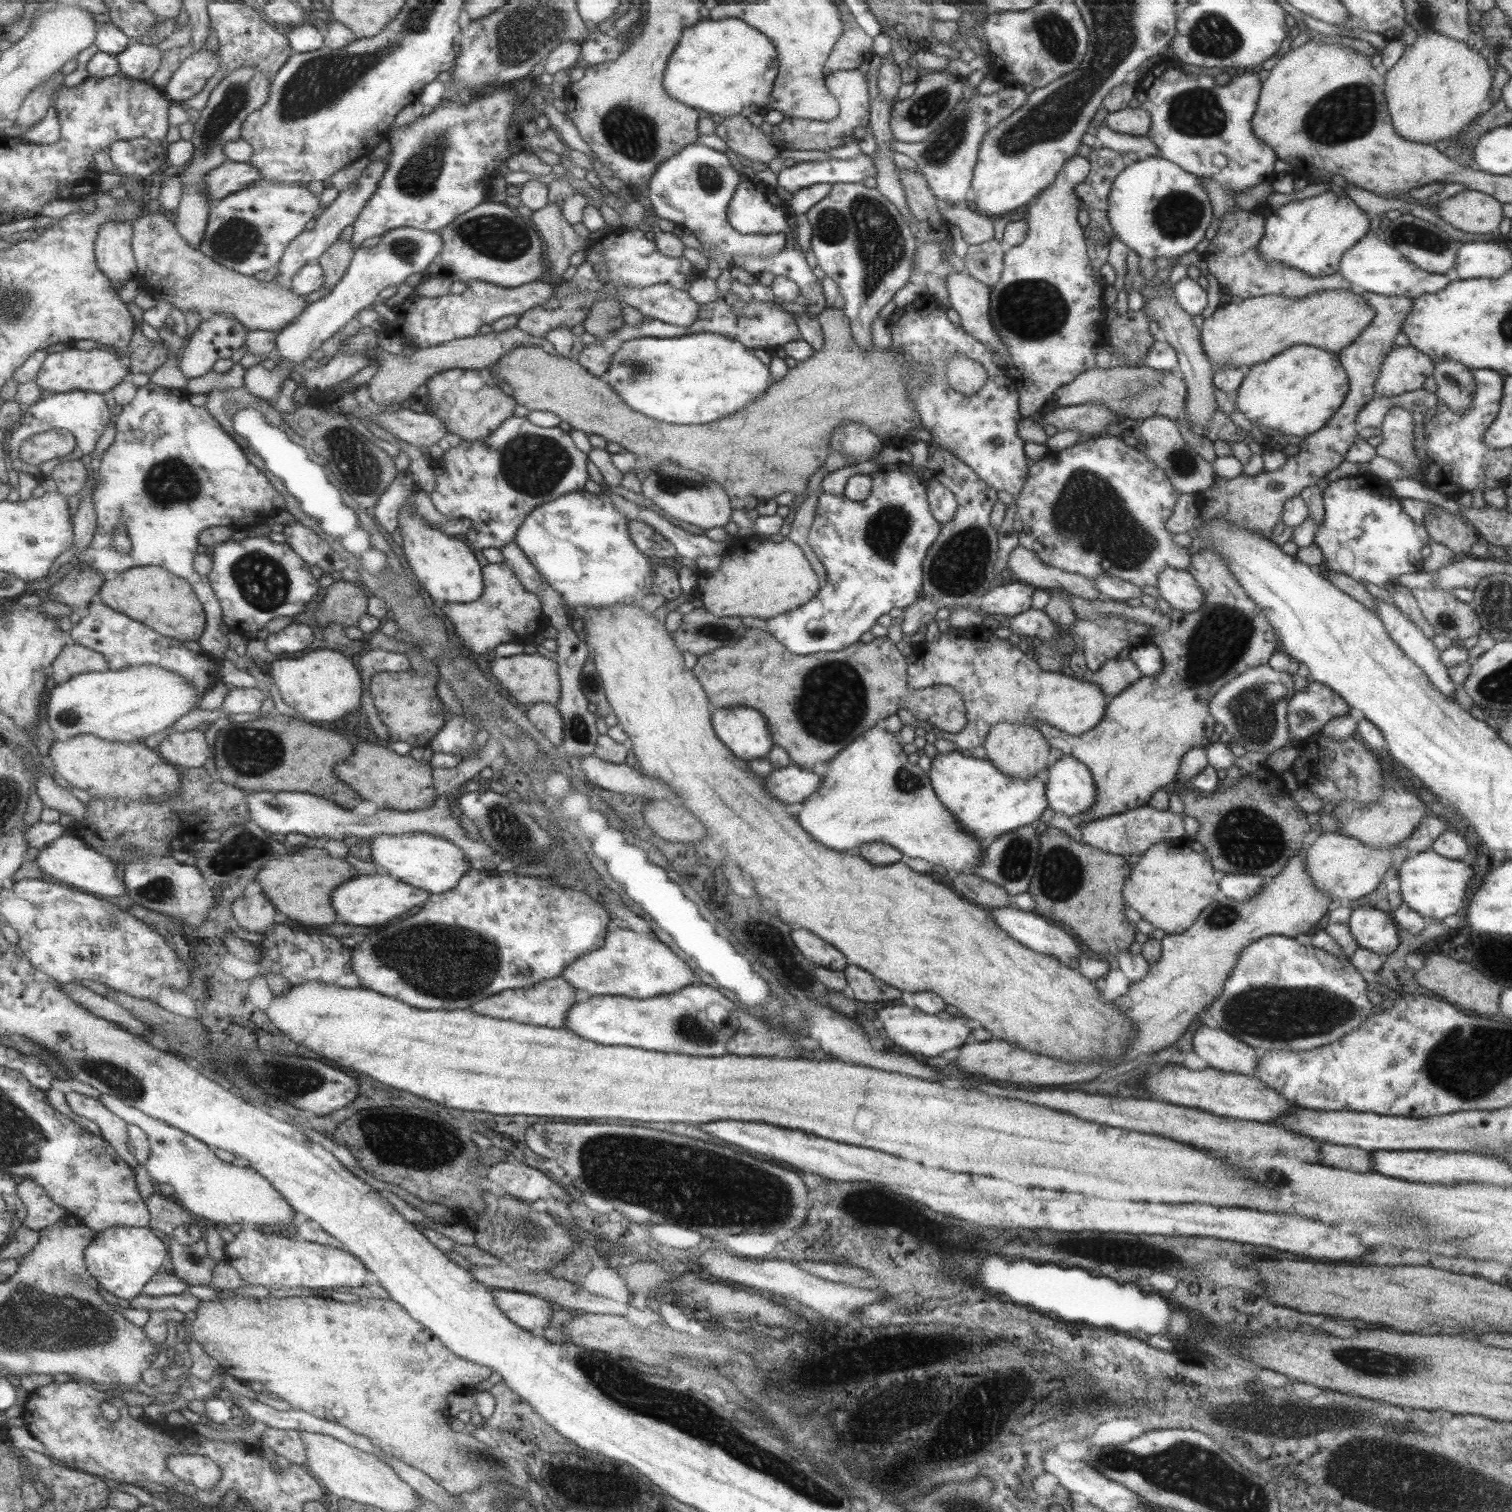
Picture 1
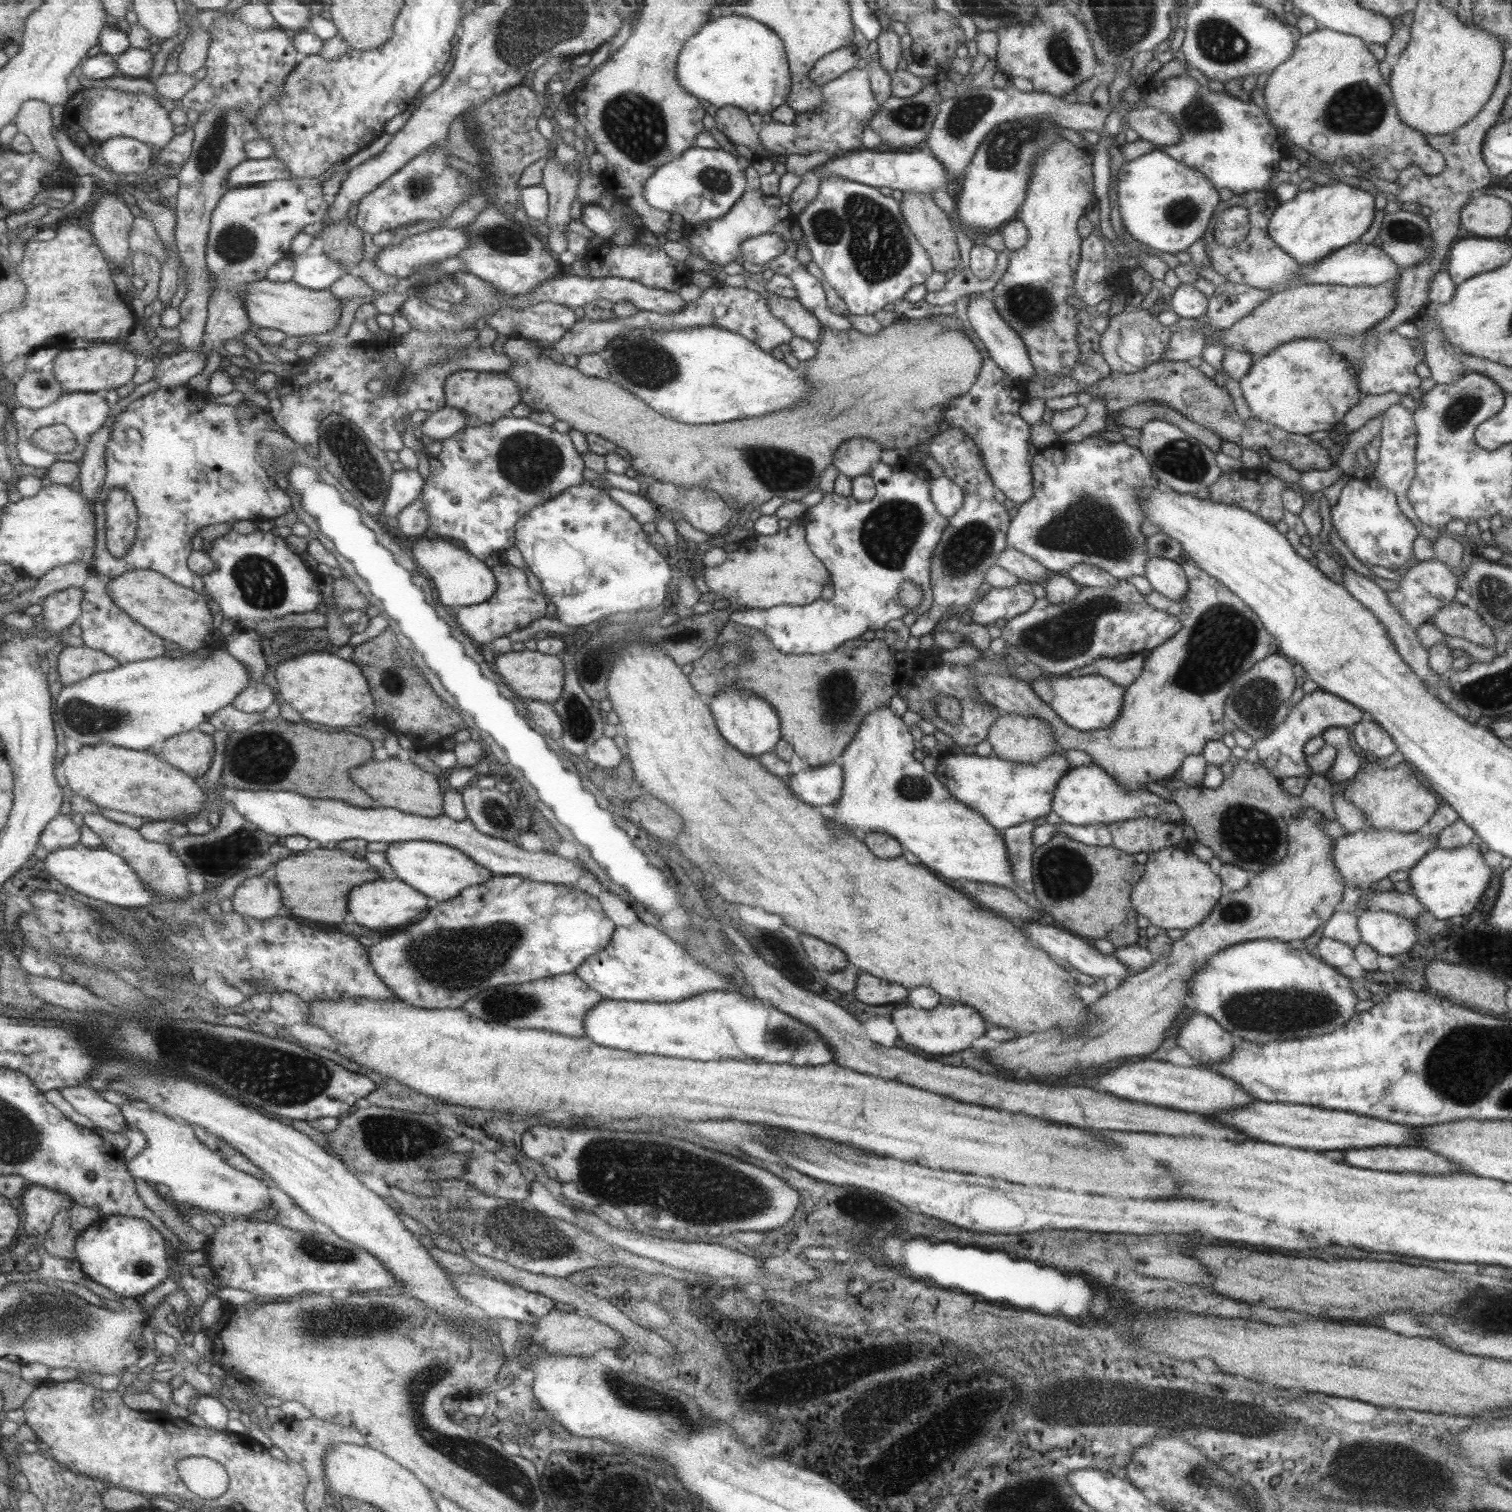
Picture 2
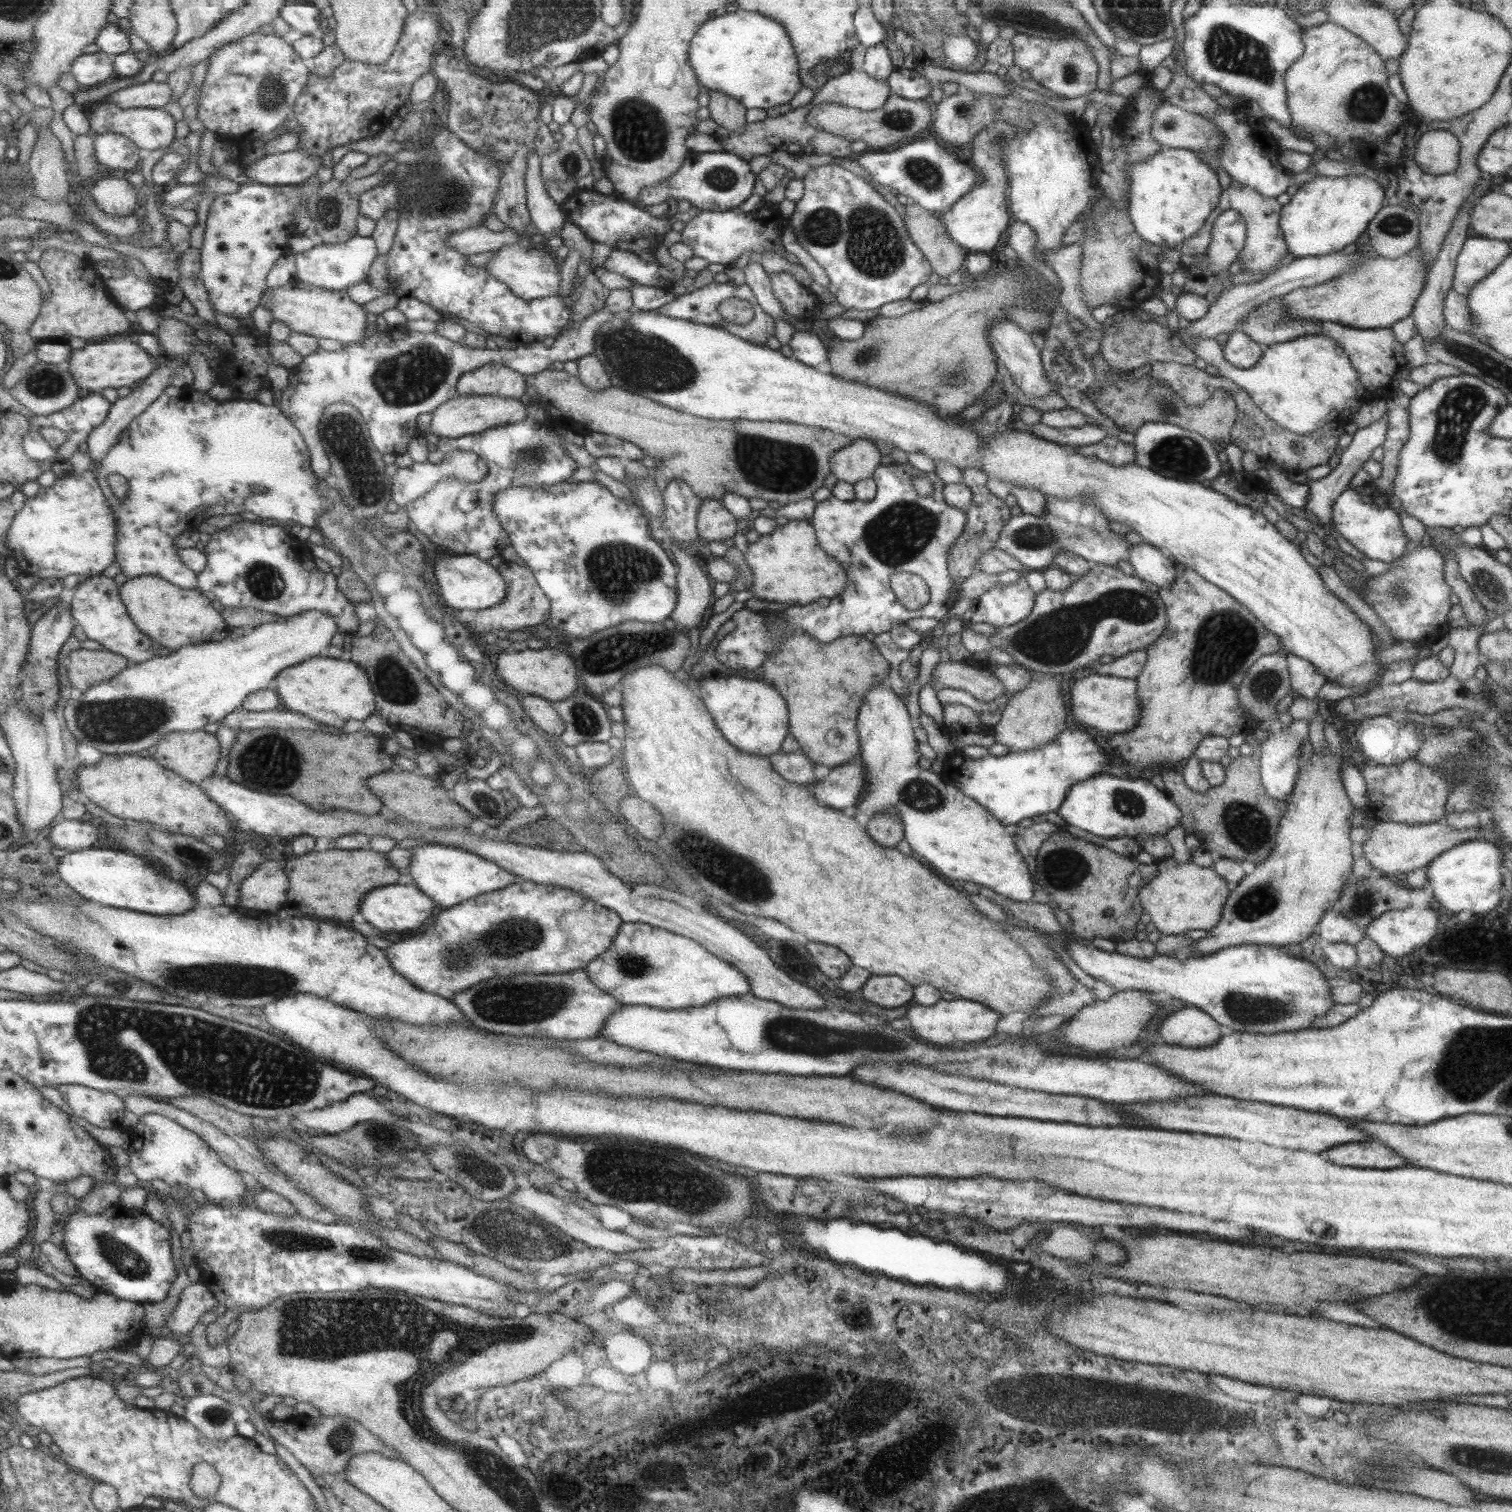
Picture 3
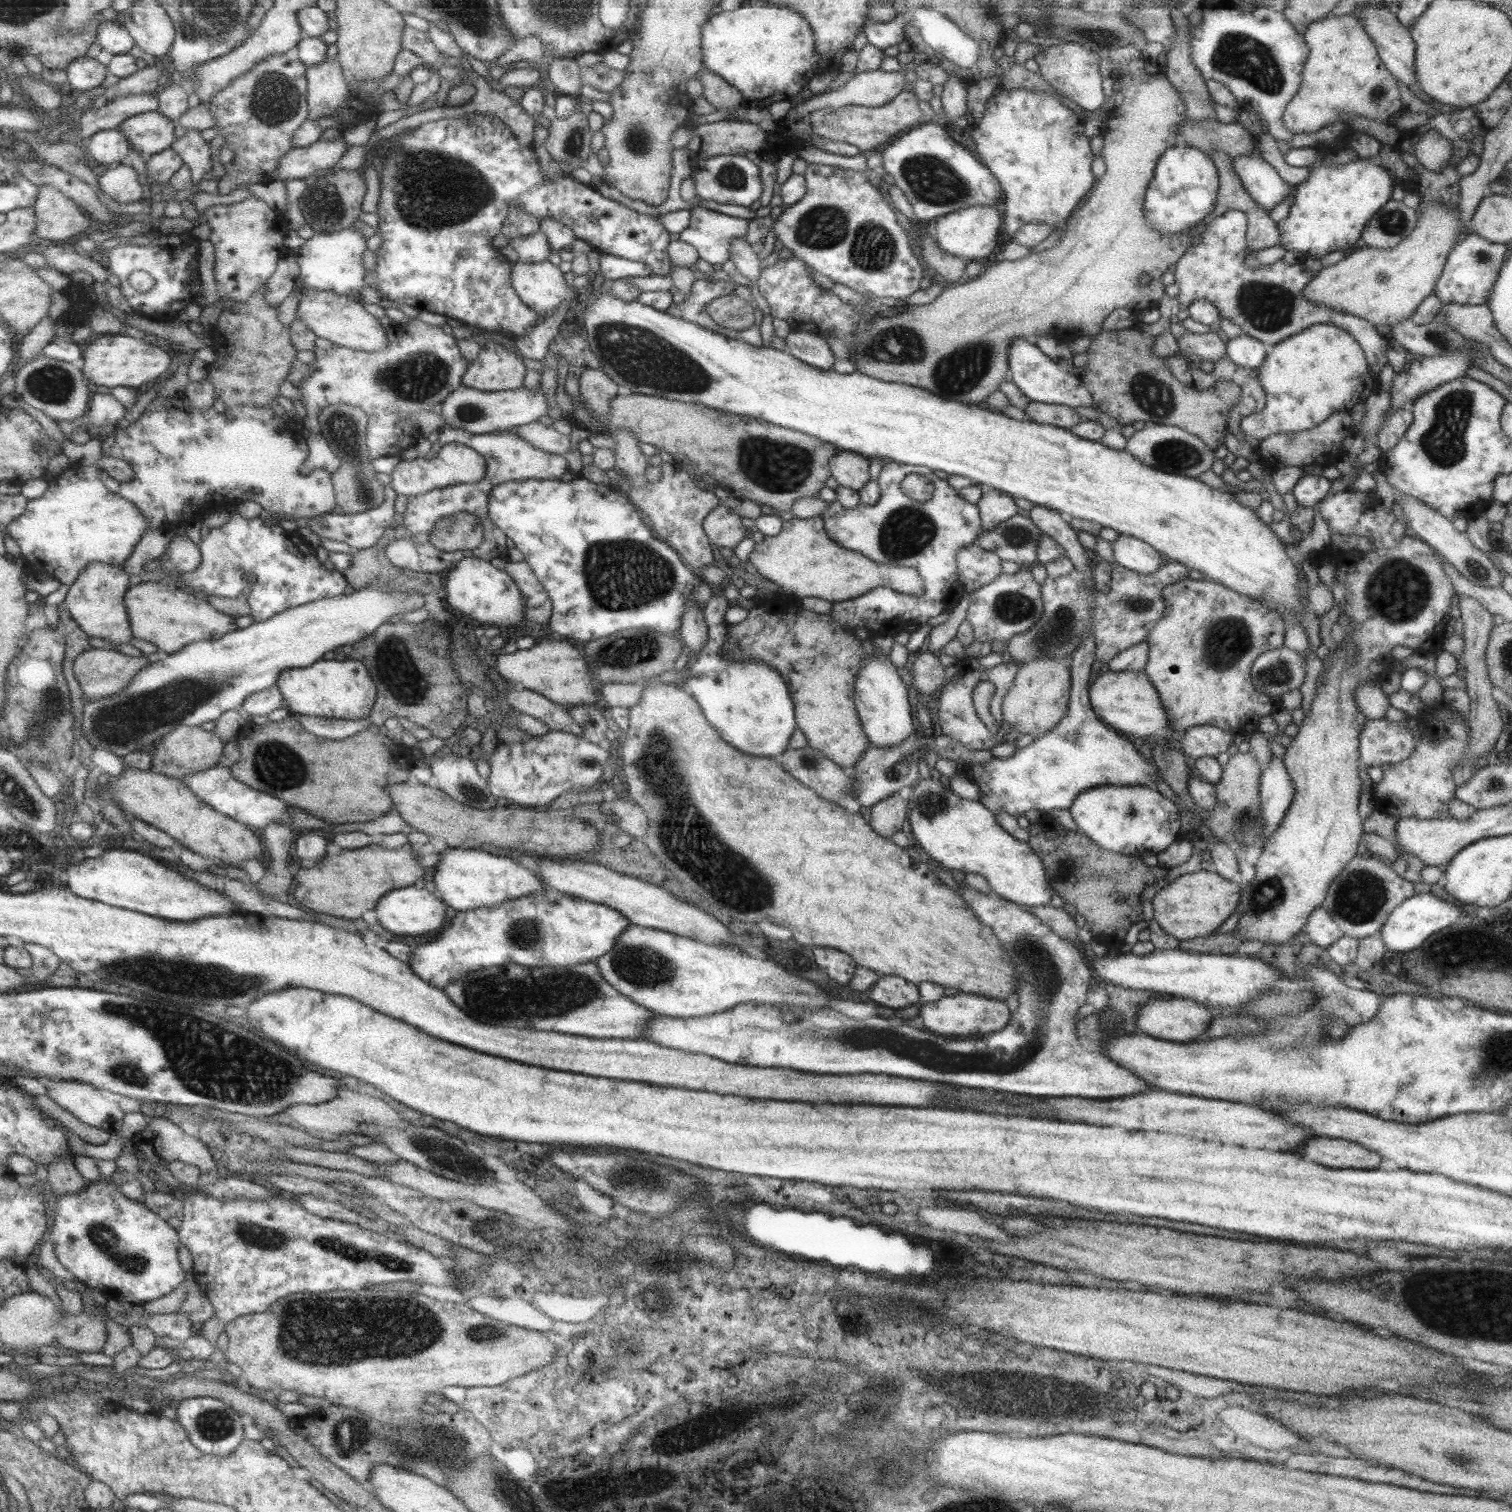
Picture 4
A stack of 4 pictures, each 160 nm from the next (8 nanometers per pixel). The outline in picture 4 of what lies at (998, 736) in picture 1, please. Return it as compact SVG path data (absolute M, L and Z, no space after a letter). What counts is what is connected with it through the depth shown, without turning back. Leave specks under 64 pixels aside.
M1036 658L1019 664L1013 686L1004 694L1000 706L1003 723L1018 734L1040 736L1051 730L1066 713L1070 689L1070 671L1065 667L1065 658Z

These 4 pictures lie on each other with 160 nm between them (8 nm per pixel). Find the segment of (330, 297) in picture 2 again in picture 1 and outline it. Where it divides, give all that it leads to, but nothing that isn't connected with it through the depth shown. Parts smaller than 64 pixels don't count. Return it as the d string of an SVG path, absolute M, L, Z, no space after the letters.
M147 212L134 223L132 247L139 266L138 275L143 277L143 284L149 286L151 295L158 298L158 301L167 301L183 314L197 311L201 315L202 322L213 319L217 315L229 315L229 317L235 317L249 331L279 332L303 314L305 308L309 308L309 304L305 302L305 297L295 294L294 288L279 286L275 281L259 281L254 277L235 272L213 260L213 257L207 256L200 248L191 246L179 232L175 218L168 214Z

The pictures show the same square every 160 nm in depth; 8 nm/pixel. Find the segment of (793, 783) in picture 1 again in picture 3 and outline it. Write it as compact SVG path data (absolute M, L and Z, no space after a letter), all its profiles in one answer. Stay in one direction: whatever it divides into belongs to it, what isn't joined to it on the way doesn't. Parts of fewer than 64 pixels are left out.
M855 756L847 764L831 767L827 776L807 786L813 798L824 806L837 810L857 806L867 786L865 767L861 765L859 756Z

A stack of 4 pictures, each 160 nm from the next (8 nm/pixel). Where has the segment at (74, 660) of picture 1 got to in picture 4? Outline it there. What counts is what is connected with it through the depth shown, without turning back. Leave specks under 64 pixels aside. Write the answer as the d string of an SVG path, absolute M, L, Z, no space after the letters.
M92 648L77 657L74 671L90 699L102 699L124 691L136 678L139 671L150 665L147 656L128 656L114 649Z

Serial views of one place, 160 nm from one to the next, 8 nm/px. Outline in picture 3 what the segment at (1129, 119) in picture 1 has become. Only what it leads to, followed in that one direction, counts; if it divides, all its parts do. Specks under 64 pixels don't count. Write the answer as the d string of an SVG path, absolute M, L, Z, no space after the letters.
M1167 101L1153 111L1149 134L1161 148L1216 153L1224 136L1201 114L1187 112Z

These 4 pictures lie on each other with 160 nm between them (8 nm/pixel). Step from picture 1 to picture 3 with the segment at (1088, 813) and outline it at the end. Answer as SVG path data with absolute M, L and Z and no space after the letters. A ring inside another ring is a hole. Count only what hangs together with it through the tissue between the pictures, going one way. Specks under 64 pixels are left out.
M1184 568L1174 579L1171 588L1155 588L1157 596L1164 602L1167 615L1166 629L1148 647L1146 663L1136 678L1138 719L1128 731L1099 738L1101 744L1109 746L1106 751L1125 767L1125 770L1152 769L1155 766L1180 766L1197 749L1204 736L1223 736L1249 732L1256 728L1254 721L1238 705L1236 686L1247 669L1260 656L1280 653L1280 640L1271 634L1254 616L1227 592L1201 578L1190 568ZM959 661L938 662L930 680L939 688L956 688L968 692L981 702L995 700L1006 692L1003 683L993 673Z

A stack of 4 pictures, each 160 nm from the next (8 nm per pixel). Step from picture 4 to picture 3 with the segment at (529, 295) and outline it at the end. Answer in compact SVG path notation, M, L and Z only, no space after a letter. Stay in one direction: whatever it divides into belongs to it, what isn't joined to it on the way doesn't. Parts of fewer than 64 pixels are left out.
M515 241L493 251L489 263L485 264L485 271L492 274L499 283L505 284L514 296L533 302L545 296L558 295L560 276L559 264L555 258L543 245L533 245L532 248L527 249L525 242Z

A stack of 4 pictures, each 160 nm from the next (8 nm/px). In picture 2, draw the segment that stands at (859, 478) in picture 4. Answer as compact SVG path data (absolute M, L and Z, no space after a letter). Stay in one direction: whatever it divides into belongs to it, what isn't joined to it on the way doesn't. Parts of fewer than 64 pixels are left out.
M853 436L838 444L831 463L839 473L852 479L869 474L870 469L879 462L881 450L881 445L874 440Z

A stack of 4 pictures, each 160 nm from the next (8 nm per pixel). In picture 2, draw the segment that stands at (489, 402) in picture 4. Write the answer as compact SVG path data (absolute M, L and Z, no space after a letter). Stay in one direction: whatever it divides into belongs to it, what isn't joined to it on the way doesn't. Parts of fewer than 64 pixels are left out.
M442 407L435 413L427 414L427 418L420 424L422 434L426 434L433 440L441 441L456 434L469 426L468 416L461 413L461 410L455 408Z

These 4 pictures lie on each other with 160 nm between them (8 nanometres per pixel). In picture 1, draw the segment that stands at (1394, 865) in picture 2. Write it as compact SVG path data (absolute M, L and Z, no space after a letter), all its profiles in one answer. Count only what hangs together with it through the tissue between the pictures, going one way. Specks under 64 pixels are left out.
M1338 832L1321 833L1303 850L1304 871L1317 890L1324 892L1334 900L1345 904L1349 900L1357 900L1365 894L1373 892L1381 883L1385 871L1392 865L1392 849L1400 848L1401 856L1407 858L1406 850L1399 843L1390 848L1370 848L1359 840L1355 840Z

